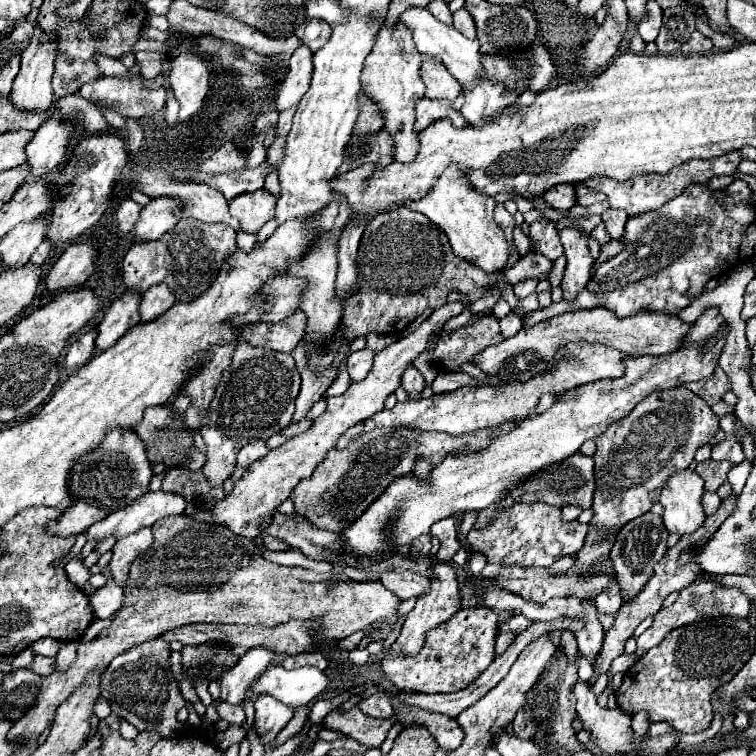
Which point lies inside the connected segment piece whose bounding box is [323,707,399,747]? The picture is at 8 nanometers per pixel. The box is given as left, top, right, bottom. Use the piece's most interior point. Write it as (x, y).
(370, 732)

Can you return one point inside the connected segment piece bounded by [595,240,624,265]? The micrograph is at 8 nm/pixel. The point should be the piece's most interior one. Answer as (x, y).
(614, 247)

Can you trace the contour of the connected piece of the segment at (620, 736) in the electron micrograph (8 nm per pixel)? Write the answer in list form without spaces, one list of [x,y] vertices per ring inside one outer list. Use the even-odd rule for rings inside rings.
[[[579,681],[575,685],[575,699],[577,699],[577,715],[583,721],[583,729],[587,729],[603,755],[631,755],[635,751],[635,737],[631,729],[631,717],[617,709],[603,709],[597,705],[597,695],[591,691],[591,685]]]

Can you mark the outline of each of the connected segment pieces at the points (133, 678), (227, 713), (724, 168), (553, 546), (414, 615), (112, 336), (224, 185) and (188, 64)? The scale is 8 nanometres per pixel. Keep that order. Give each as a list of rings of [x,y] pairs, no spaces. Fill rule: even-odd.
[[[161,637],[135,645],[135,649],[117,655],[109,663],[101,681],[101,697],[111,703],[113,713],[129,721],[139,731],[157,731],[161,737],[173,737],[179,731],[177,713],[187,703],[169,667],[169,655],[169,643]]]
[[[229,703],[225,705],[219,705],[219,715],[229,723],[229,725],[239,725],[243,727],[247,723],[247,717],[245,717],[245,709],[243,707],[233,707]]]
[[[731,151],[727,155],[715,157],[715,159],[707,159],[707,161],[687,161],[675,169],[671,169],[671,173],[667,175],[637,175],[631,181],[615,181],[615,179],[607,179],[603,181],[605,185],[605,195],[611,203],[613,209],[623,209],[627,211],[627,215],[639,215],[639,213],[647,213],[647,211],[655,211],[659,207],[663,207],[667,201],[675,199],[679,193],[683,193],[685,187],[689,187],[691,183],[707,183],[711,177],[719,177],[719,175],[733,175],[737,171],[737,165],[741,161],[741,151]]]
[[[517,503],[511,509],[499,513],[493,525],[485,529],[471,529],[467,543],[471,549],[481,551],[489,563],[501,565],[523,565],[523,567],[551,567],[557,559],[565,555],[575,555],[583,547],[587,535],[587,525],[579,521],[561,521],[561,509],[547,503]]]
[[[433,557],[433,571],[435,571],[435,577],[431,579],[431,591],[423,597],[419,597],[415,609],[407,615],[405,623],[403,623],[403,629],[401,629],[401,635],[397,637],[397,641],[389,647],[389,653],[401,653],[401,655],[415,655],[419,653],[419,649],[423,647],[425,643],[425,635],[427,631],[431,631],[433,627],[449,621],[453,617],[455,611],[459,611],[459,583],[457,583],[457,577],[455,577],[455,571],[449,563],[441,563]]]
[[[131,291],[131,293],[123,293],[123,297],[115,299],[113,305],[107,309],[103,321],[99,323],[97,331],[97,349],[95,349],[95,355],[101,353],[103,349],[109,349],[117,343],[117,339],[121,339],[131,327],[135,327],[139,321],[141,321],[141,315],[139,315],[139,301],[141,301],[141,295]]]
[[[263,161],[259,167],[255,169],[247,169],[247,171],[233,171],[233,173],[223,173],[223,175],[215,175],[211,177],[213,187],[217,187],[227,201],[231,201],[233,197],[241,195],[241,193],[249,193],[255,189],[263,187],[263,181],[267,177],[267,173],[271,173],[275,167],[269,161]]]
[[[181,53],[171,63],[169,85],[181,105],[179,121],[195,115],[209,91],[209,71],[203,57],[195,53]]]

